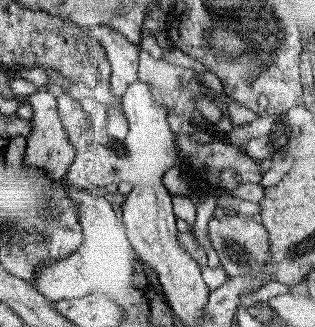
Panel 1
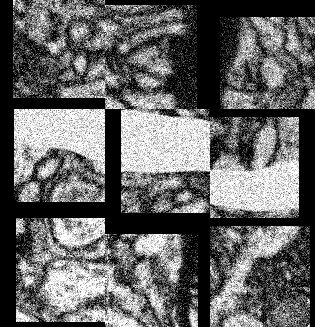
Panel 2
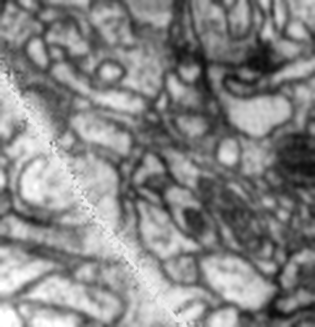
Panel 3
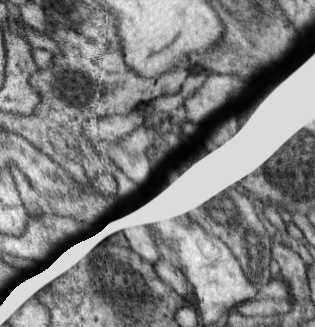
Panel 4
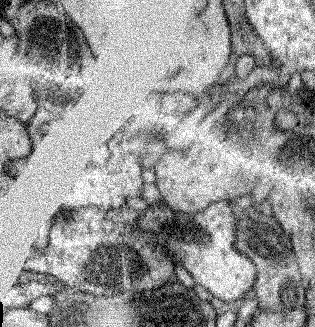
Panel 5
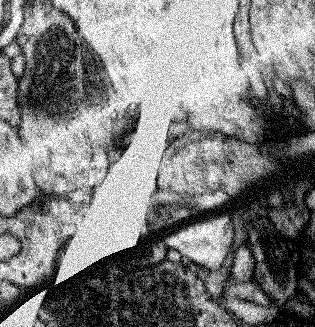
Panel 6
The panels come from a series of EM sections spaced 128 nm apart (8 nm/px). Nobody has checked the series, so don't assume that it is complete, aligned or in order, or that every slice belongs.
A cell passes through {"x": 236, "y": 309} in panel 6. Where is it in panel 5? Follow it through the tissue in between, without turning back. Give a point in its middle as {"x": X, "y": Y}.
{"x": 226, "y": 322}

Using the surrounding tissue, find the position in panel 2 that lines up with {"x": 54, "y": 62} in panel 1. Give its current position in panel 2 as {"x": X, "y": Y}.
{"x": 86, "y": 29}

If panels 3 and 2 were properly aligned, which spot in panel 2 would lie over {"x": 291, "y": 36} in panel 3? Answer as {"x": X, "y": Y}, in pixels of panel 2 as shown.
{"x": 277, "y": 46}

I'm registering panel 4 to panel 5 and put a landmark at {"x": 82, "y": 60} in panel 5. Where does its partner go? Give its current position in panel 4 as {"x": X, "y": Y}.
{"x": 123, "y": 80}

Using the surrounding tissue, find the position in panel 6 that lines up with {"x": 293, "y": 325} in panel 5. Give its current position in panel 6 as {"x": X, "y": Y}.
{"x": 284, "y": 307}

